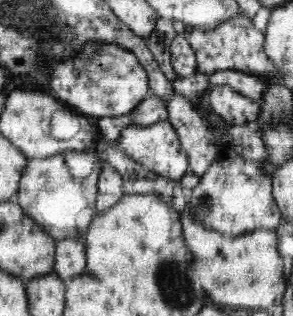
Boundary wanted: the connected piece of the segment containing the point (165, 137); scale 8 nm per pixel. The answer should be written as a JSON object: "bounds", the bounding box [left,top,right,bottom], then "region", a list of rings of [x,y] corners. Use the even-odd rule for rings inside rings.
{"bounds":[113,120,187,180],"region":[[[168,120],[151,126],[125,126],[121,130],[121,139],[115,140],[113,145],[123,150],[123,153],[131,157],[134,162],[141,163],[146,169],[152,170],[159,176],[180,180],[187,172],[187,153],[182,149],[176,130]]]}

